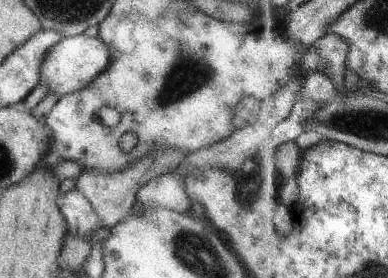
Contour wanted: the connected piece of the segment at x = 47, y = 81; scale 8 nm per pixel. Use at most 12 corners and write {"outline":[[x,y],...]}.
{"outline":[[85,34],[45,52],[39,83],[61,98],[104,71],[108,46]]}

